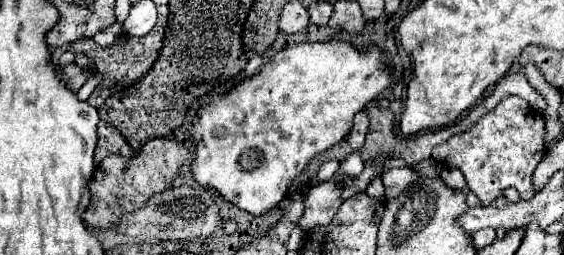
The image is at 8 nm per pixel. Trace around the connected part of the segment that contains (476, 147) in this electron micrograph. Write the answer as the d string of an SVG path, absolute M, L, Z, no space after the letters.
M505 96L493 110L481 116L465 132L459 132L433 148L433 158L441 164L459 168L467 180L469 190L483 202L491 204L509 186L519 190L521 200L535 194L533 172L545 156L545 116L531 108L519 96Z

